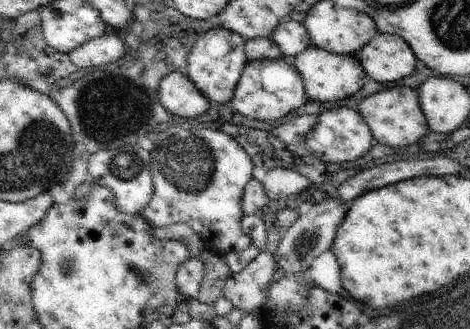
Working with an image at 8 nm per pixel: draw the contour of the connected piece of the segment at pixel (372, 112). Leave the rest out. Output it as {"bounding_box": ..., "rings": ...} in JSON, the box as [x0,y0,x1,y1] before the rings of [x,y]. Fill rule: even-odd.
{"bounding_box":[357,87,428,146],"rings":[[[410,87],[389,88],[361,100],[357,112],[371,130],[373,142],[389,146],[411,146],[427,134],[428,126],[419,106],[418,90]]]}

